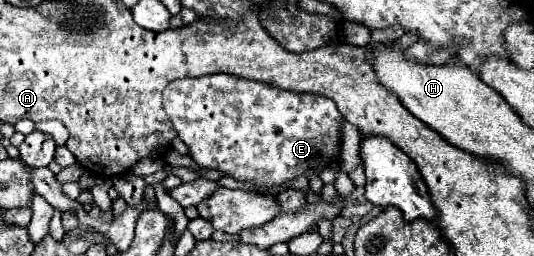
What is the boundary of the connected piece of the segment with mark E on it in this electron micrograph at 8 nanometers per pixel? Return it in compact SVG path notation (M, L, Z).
M236 75L176 79L164 89L164 111L200 167L218 169L260 187L282 185L306 171L320 171L334 163L332 153L342 141L342 115L332 99L292 93Z

